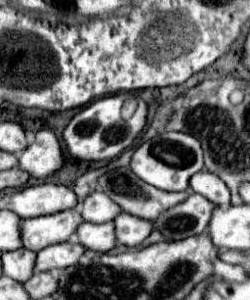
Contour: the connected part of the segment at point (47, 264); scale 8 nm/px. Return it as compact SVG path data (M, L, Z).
M74 239L64 241L64 243L54 243L54 245L48 245L42 251L38 251L34 269L36 271L50 271L54 267L66 269L70 265L76 265L82 253L84 253L84 247Z

